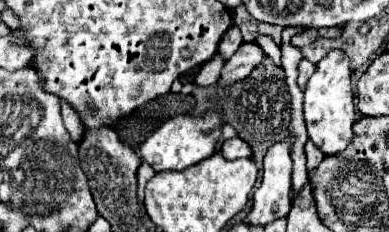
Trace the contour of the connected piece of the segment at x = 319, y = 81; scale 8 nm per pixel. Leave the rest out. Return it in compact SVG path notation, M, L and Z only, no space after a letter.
M333 49L319 63L317 71L311 75L305 87L305 123L309 139L323 151L323 155L337 155L347 147L353 133L351 127L355 123L355 103L353 103L353 87L351 87L353 69L349 63L349 55L341 49Z

